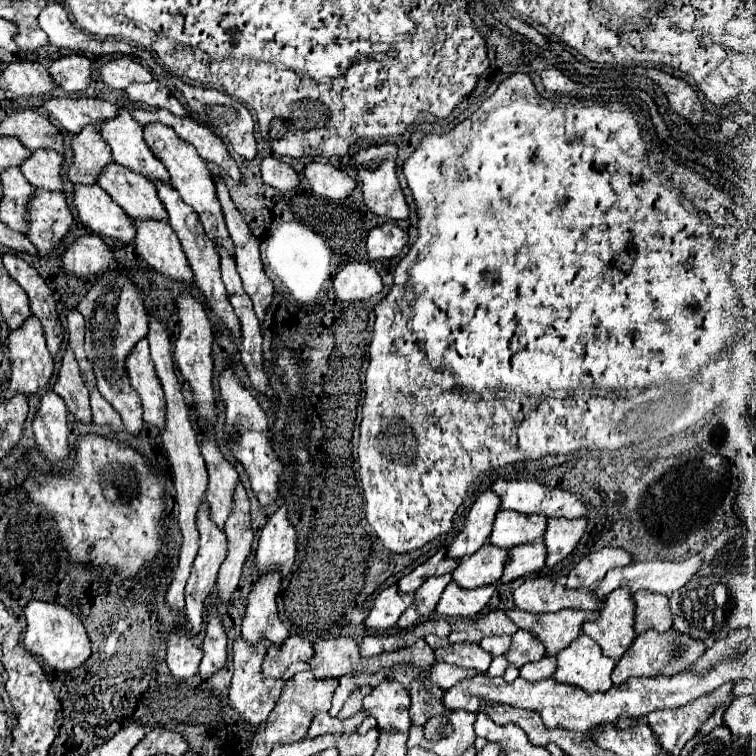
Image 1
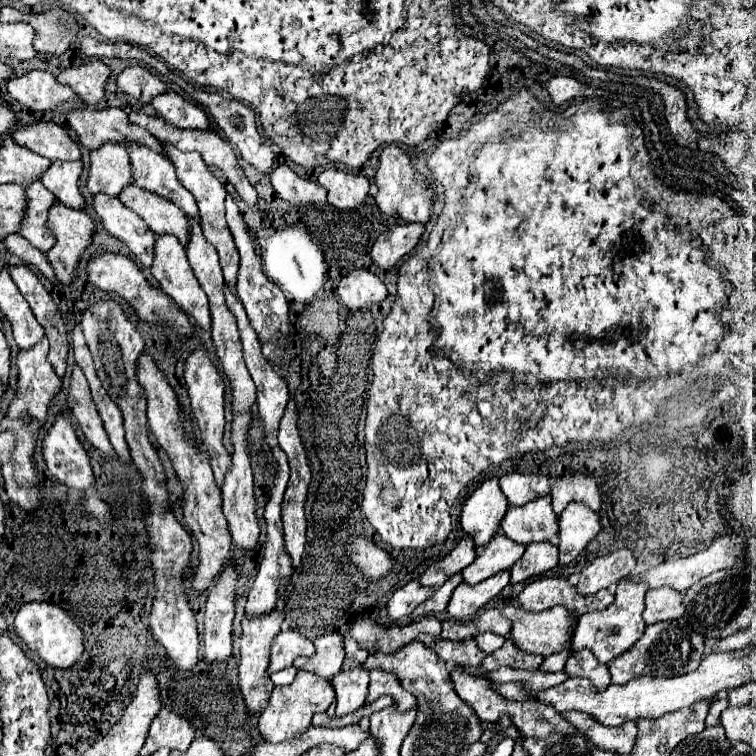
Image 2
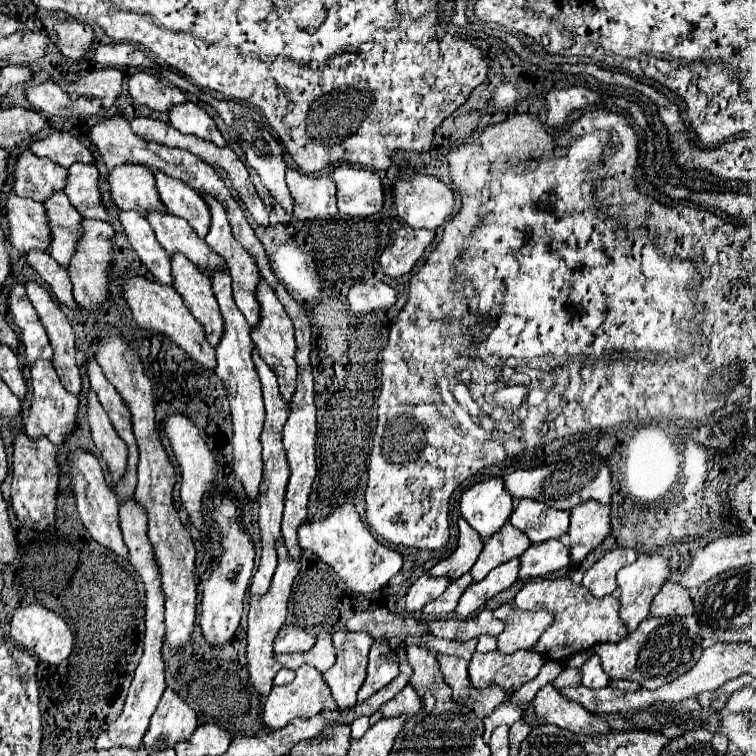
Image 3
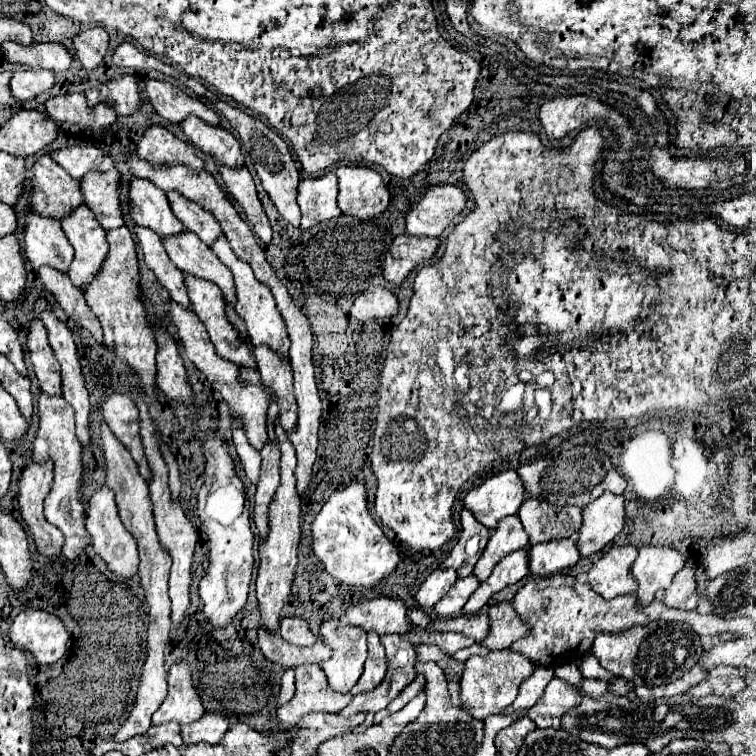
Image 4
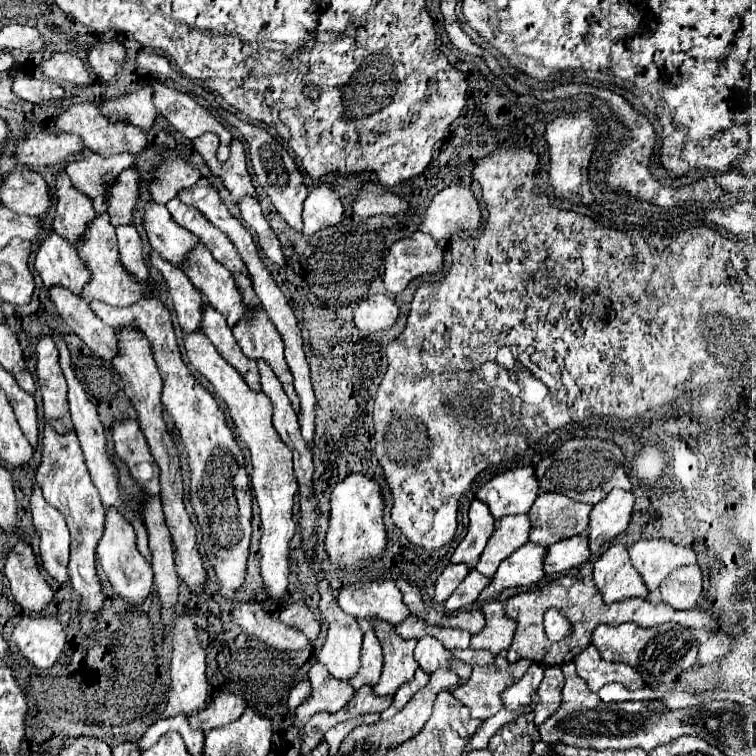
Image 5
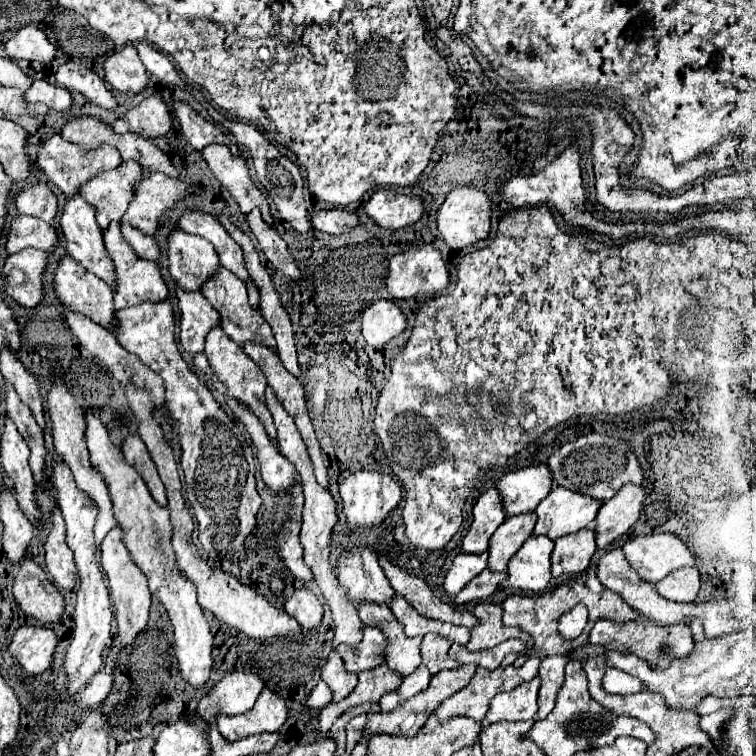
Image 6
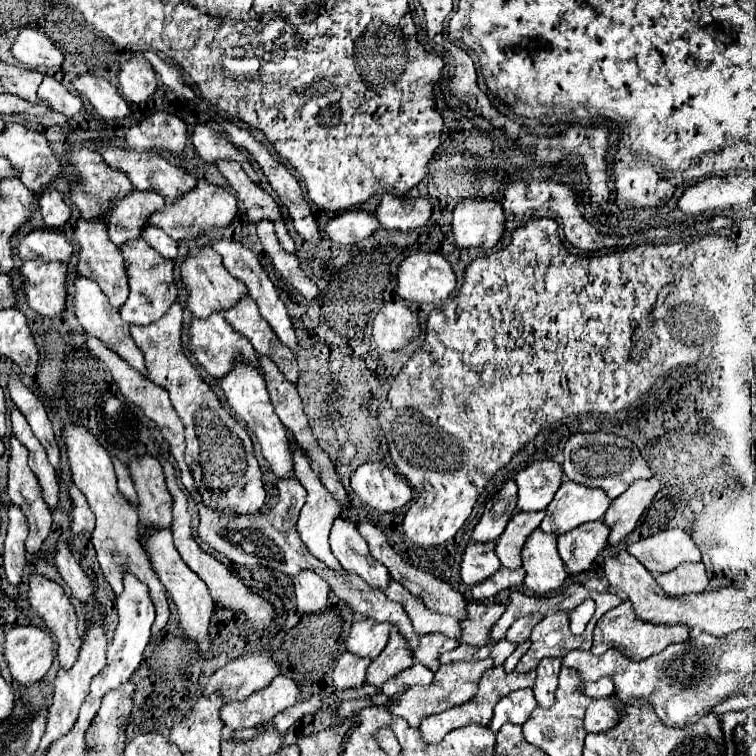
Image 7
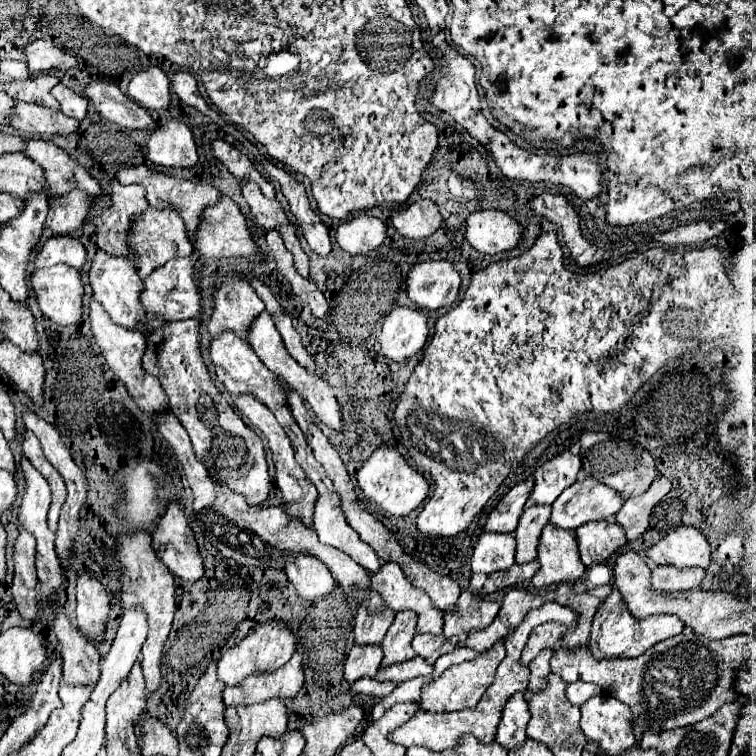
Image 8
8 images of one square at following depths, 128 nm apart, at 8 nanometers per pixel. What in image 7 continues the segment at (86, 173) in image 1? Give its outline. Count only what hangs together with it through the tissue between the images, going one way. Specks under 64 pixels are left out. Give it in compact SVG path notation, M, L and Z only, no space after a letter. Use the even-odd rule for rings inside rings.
M212 248L198 250L192 258L186 258L182 264L182 280L188 288L188 310L194 318L208 318L214 312L224 312L234 308L240 302L240 296L246 296L246 286L234 278L222 264L222 256Z

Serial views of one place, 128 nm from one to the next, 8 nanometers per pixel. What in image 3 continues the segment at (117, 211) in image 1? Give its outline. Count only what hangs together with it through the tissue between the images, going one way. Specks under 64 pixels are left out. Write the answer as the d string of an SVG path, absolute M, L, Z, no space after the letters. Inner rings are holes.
M118 210L118 218L126 230L128 242L132 244L142 264L156 276L160 284L172 286L174 280L170 268L170 254L164 248L160 248L148 220L138 212L124 212L124 210Z

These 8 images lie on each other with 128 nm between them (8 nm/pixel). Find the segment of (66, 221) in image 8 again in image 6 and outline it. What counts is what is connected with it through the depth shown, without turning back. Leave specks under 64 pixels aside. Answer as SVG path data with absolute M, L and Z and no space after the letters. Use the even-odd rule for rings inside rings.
M38 182L36 186L28 186L24 188L18 196L16 196L16 208L20 214L28 214L28 216L36 216L44 222L52 222L56 212L58 212L58 200L56 194L42 182Z

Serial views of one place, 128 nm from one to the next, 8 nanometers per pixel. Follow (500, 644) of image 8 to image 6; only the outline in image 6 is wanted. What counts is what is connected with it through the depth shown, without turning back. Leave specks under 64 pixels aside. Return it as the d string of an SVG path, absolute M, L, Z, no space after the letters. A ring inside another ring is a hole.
M468 664L468 666L458 666L454 670L442 670L442 672L438 672L436 676L432 676L432 682L430 682L430 686L424 692L416 694L414 698L408 698L406 702L398 704L390 712L368 714L368 726L366 726L366 730L370 730L372 734L386 732L386 734L398 734L398 736L414 736L424 726L424 722L428 720L428 716L430 716L432 710L436 710L446 698L450 698L452 694L460 692L462 688L466 688L470 684L470 678L474 676L476 668L478 668L476 664Z

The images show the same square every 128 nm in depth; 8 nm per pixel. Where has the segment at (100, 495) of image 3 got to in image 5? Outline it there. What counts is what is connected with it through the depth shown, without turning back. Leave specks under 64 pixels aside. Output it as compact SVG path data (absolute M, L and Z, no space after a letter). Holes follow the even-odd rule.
M114 508L108 510L108 516L106 516L106 528L104 528L104 536L98 544L98 560L102 564L102 570L106 572L114 592L130 606L138 606L142 604L150 592L152 592L152 568L150 564L140 556L138 548L136 548L136 536L134 536L134 528L132 524L128 524L120 512L116 512Z

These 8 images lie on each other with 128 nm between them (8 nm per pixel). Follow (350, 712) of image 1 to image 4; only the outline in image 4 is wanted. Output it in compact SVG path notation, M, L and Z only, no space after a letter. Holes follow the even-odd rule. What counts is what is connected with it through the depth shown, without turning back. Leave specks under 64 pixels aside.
M330 618L322 622L320 634L332 648L332 656L320 666L326 672L328 682L332 682L332 688L346 694L362 676L366 662L366 632L340 618Z

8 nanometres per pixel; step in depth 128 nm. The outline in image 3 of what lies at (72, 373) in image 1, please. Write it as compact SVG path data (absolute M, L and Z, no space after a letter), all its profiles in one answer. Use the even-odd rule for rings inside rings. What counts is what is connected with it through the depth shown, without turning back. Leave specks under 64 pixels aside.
M88 392L88 422L90 422L94 444L100 450L102 458L106 460L108 470L112 474L112 482L116 486L122 480L122 476L126 474L128 448L126 448L124 440L120 440L120 436L112 428L112 422L108 420L108 414L100 406L94 392Z

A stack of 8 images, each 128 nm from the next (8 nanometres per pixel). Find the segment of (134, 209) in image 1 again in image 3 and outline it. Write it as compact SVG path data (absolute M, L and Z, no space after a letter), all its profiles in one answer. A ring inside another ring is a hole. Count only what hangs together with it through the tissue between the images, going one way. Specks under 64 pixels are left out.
M166 212L164 216L148 214L146 220L154 228L156 240L170 254L176 254L176 252L184 254L192 264L196 264L204 272L214 272L214 270L228 272L224 258L220 254L212 252L208 248L208 244L202 242L196 236L196 232L192 232L192 228L188 226L188 222L184 218L178 218L178 216L172 216L170 212Z

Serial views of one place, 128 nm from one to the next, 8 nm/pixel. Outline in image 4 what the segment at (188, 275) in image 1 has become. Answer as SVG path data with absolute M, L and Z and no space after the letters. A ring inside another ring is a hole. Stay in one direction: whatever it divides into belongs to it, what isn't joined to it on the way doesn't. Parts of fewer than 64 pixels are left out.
M186 274L186 288L188 288L188 296L192 300L192 312L204 322L212 344L216 346L216 354L238 364L244 368L256 368L256 360L252 354L252 348L248 348L248 342L244 338L244 334L240 334L230 320L226 318L226 308L224 308L224 298L220 296L220 290L216 288L216 284L208 282L208 280L200 280L196 276L188 276Z

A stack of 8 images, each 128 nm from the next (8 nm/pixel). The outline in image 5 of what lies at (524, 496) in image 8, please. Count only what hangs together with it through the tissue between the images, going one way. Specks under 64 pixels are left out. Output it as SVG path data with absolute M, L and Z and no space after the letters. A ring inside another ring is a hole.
M474 500L470 504L470 528L464 540L456 546L452 554L452 562L464 562L468 568L474 568L474 564L480 560L480 554L488 542L488 538L494 532L494 516L490 514L488 506L482 500Z

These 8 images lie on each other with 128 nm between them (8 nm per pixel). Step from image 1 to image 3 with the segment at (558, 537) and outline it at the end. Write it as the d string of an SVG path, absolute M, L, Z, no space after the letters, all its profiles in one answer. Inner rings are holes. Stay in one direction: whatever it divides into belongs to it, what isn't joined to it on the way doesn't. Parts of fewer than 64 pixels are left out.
M588 500L576 506L570 514L570 556L572 562L582 562L590 550L602 544L612 532L610 526L610 504Z

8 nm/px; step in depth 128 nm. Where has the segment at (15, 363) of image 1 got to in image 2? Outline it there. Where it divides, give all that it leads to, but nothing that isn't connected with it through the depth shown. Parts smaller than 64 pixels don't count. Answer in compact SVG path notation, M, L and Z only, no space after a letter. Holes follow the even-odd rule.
M44 338L36 348L32 348L32 352L20 352L16 358L16 364L18 364L18 372L20 372L18 374L18 390L16 390L16 396L10 404L8 416L18 418L22 422L36 420L36 422L44 424L54 396L62 388L62 380L56 376L52 364L48 362L48 340Z

